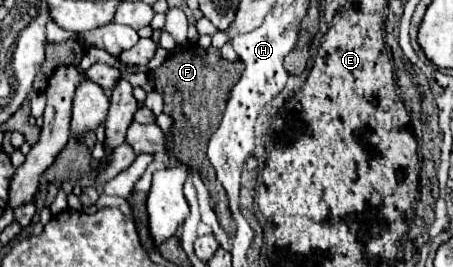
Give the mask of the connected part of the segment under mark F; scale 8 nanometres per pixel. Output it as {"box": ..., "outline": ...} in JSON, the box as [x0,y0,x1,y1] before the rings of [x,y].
{"box":[150,44,244,236],"outline":[[[190,44],[180,52],[174,52],[164,60],[162,66],[150,72],[150,80],[154,82],[154,90],[164,96],[164,112],[172,118],[172,140],[174,140],[174,156],[186,166],[200,172],[210,196],[214,200],[214,212],[218,216],[220,226],[226,230],[228,236],[236,234],[236,222],[228,212],[228,196],[222,184],[216,180],[216,172],[212,164],[208,164],[206,146],[208,136],[218,128],[220,118],[224,114],[224,106],[228,100],[228,92],[238,82],[240,74],[244,72],[244,62],[234,60],[228,62],[222,58],[218,48],[202,50],[198,44]]]}

